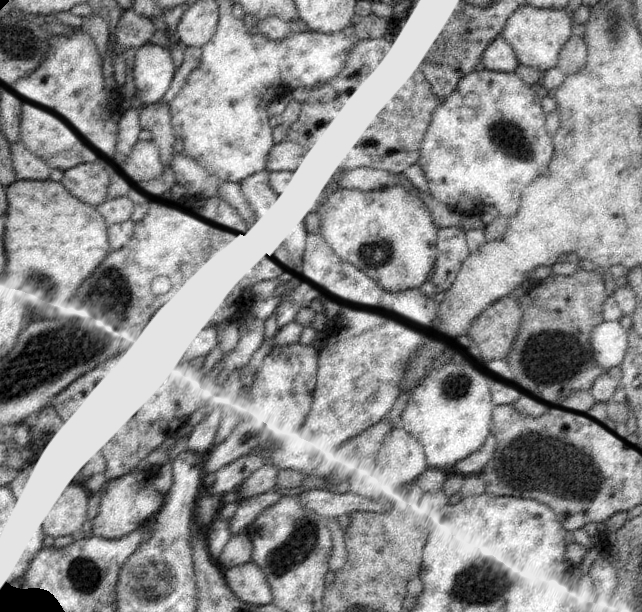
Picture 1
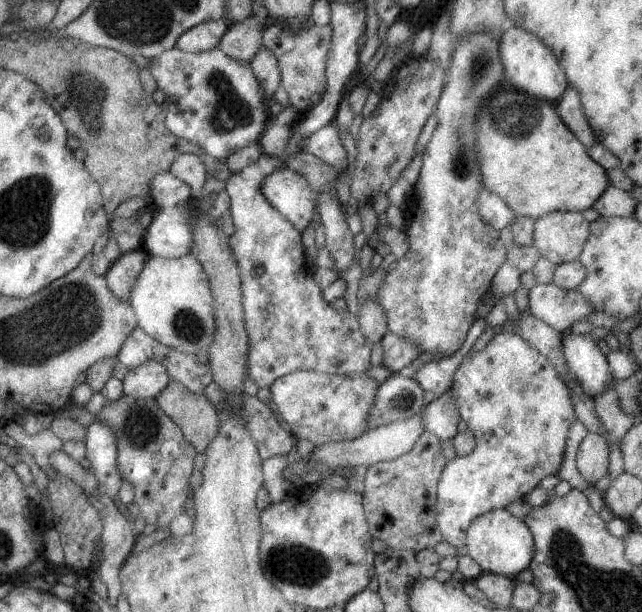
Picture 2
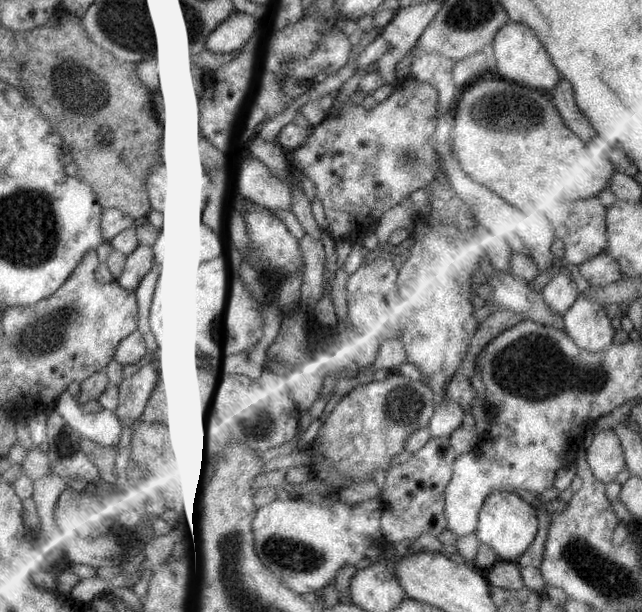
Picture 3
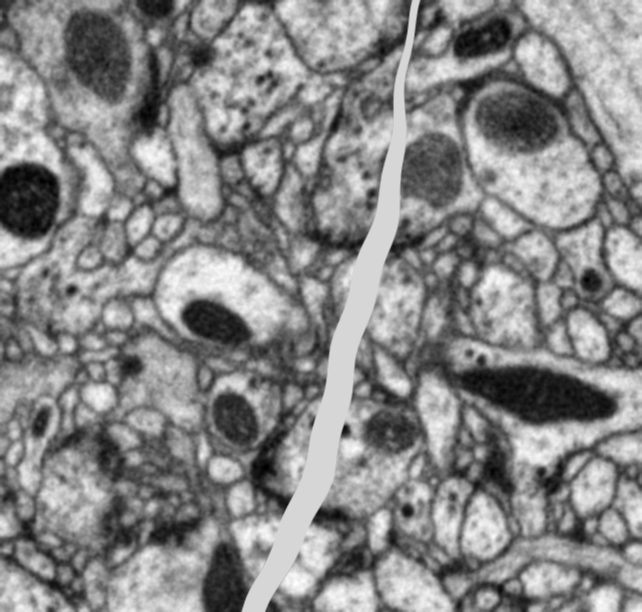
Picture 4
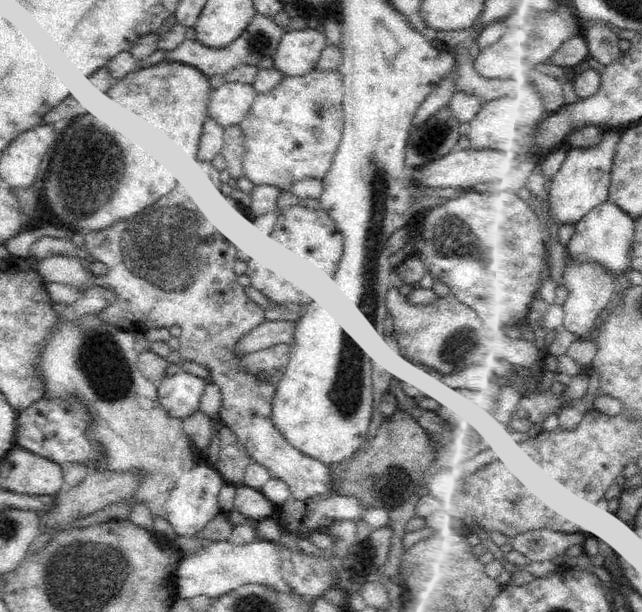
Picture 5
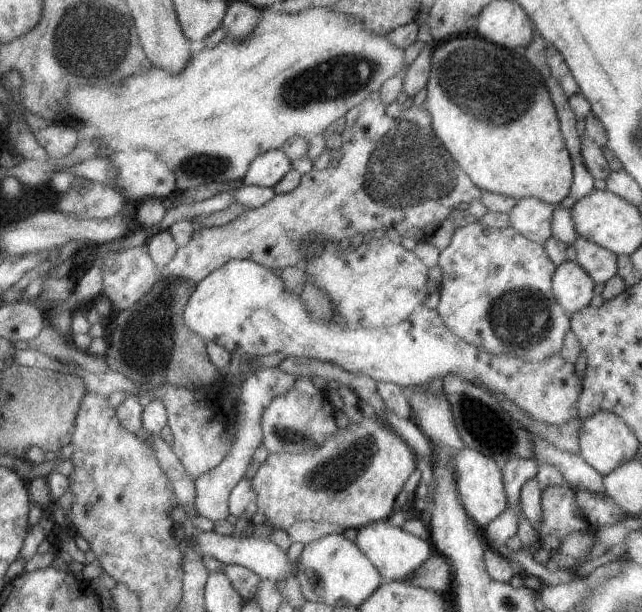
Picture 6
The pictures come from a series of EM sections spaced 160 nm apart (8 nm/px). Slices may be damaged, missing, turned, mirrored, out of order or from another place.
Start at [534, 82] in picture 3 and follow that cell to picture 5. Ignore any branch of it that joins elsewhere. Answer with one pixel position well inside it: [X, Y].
[18, 167]

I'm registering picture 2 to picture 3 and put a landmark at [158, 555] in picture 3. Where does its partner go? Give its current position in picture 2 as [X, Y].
[144, 553]

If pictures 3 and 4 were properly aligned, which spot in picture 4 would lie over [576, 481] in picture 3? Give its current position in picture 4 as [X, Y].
[556, 506]

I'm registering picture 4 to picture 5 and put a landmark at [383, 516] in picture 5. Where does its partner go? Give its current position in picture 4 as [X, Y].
[101, 335]

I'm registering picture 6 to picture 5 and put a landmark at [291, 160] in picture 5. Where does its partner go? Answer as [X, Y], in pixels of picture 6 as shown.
[465, 281]

